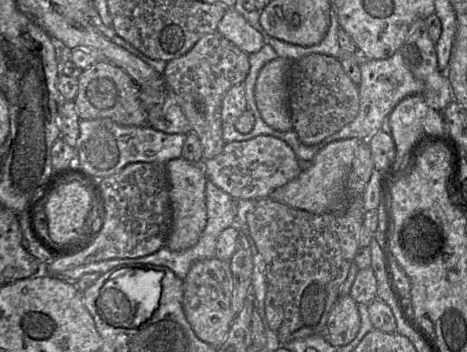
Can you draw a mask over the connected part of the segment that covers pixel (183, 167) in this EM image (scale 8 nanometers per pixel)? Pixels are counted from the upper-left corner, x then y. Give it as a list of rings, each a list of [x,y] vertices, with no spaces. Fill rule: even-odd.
[[[176,158],[166,164],[171,203],[171,229],[165,246],[172,251],[181,251],[193,247],[198,242],[207,223],[205,188],[207,176],[200,164]]]

